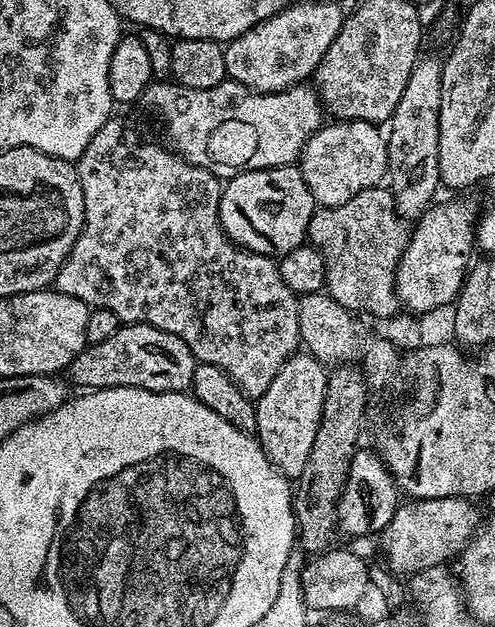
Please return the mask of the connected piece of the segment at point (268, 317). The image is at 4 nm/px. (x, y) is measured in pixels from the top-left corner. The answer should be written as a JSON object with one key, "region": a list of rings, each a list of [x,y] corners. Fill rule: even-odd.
{"region":[[[112,118],[93,134],[89,146],[79,155],[77,161],[79,169],[79,181],[81,182],[81,194],[85,202],[85,214],[83,215],[83,229],[79,232],[77,242],[73,250],[67,256],[67,261],[61,266],[61,270],[55,275],[54,291],[61,294],[69,294],[69,298],[78,298],[85,302],[88,309],[108,308],[117,314],[117,318],[123,324],[148,324],[157,330],[165,330],[169,334],[177,334],[185,346],[195,355],[196,361],[209,366],[217,366],[237,382],[237,386],[250,400],[257,401],[265,390],[273,383],[273,378],[285,366],[290,356],[300,351],[299,327],[297,326],[297,310],[299,309],[299,296],[285,282],[279,273],[279,265],[272,257],[262,256],[256,252],[250,252],[247,248],[240,248],[238,244],[231,243],[230,238],[223,233],[223,227],[219,221],[219,203],[223,193],[224,181],[215,176],[209,170],[201,166],[193,166],[182,156],[176,154],[170,147],[162,148],[159,144],[150,144],[147,140],[139,140],[139,136],[131,128],[126,128],[118,118]]]}

